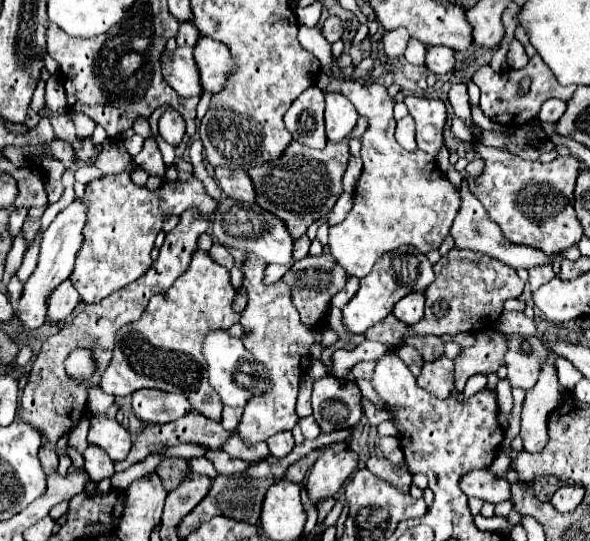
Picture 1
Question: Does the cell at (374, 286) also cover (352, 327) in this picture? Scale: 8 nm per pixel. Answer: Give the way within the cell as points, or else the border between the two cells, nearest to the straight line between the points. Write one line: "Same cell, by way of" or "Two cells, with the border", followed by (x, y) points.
Same cell, by way of (355, 327)

